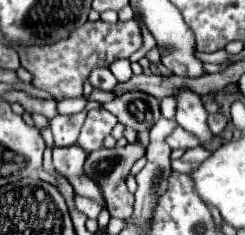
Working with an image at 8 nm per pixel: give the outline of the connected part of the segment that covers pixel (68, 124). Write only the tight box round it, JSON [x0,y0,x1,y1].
[50,101,101,147]

